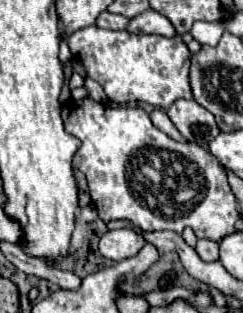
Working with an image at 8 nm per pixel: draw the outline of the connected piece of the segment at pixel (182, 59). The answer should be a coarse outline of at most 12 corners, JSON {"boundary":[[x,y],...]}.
{"boundary":[[86,26],[72,54],[116,104],[190,100],[180,34]]}

